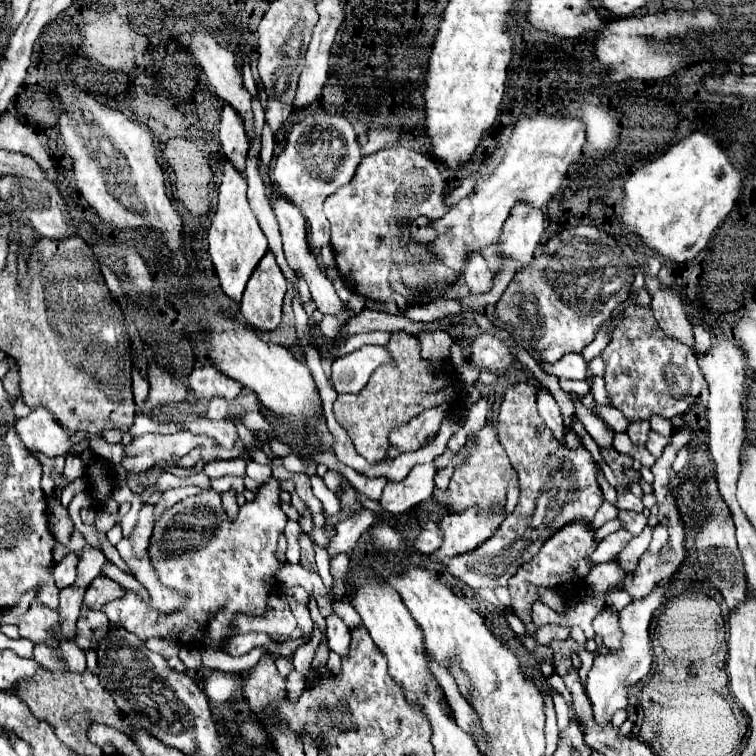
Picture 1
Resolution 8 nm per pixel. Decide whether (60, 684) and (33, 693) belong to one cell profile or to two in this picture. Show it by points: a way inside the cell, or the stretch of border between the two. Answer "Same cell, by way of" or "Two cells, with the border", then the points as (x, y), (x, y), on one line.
Same cell, by way of (46, 687)

